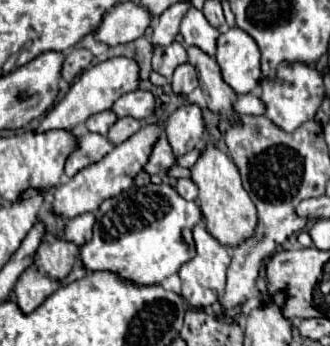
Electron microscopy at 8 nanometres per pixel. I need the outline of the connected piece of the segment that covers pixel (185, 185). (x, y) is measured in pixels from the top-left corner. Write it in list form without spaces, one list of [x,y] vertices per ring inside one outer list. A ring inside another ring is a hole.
[[[177,179],[177,193],[187,201],[197,201],[197,185],[191,179]]]

